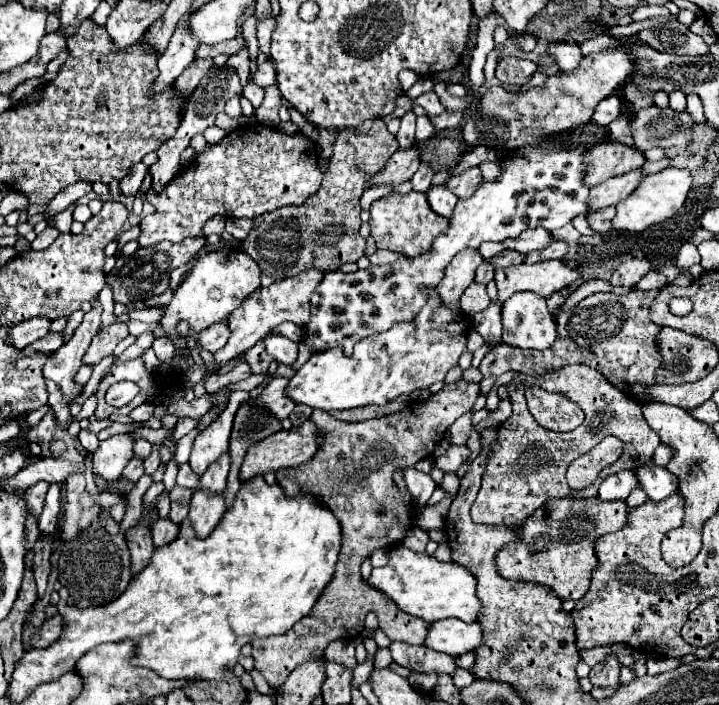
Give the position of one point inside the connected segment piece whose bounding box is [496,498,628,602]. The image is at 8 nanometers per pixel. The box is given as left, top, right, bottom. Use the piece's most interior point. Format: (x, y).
(554, 548)

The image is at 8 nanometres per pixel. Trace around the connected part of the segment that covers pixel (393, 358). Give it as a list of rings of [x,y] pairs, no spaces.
[[[434,288],[428,292],[428,304],[420,310],[414,322],[398,324],[388,332],[360,340],[350,358],[344,356],[340,348],[312,354],[312,358],[290,378],[286,396],[296,404],[330,412],[366,404],[382,406],[400,394],[412,394],[414,390],[444,380],[446,372],[458,364],[460,354],[466,350],[466,336],[472,328],[468,316],[440,304]]]

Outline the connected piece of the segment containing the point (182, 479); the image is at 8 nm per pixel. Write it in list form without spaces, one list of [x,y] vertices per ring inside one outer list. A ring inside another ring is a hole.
[[[182,464],[180,466],[180,472],[178,472],[178,478],[176,478],[176,484],[182,486],[182,488],[190,488],[190,490],[198,490],[200,484],[198,484],[200,478],[196,478],[196,474],[192,472],[190,464]]]

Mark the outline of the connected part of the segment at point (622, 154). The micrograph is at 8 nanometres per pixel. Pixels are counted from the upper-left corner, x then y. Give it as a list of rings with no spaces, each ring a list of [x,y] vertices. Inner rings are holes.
[[[604,142],[604,144],[596,144],[588,150],[584,164],[586,168],[586,176],[584,176],[584,184],[586,186],[596,186],[608,178],[626,174],[630,170],[636,170],[644,164],[644,156],[642,152],[638,152],[636,148],[628,148],[624,144],[616,144],[616,142]]]

